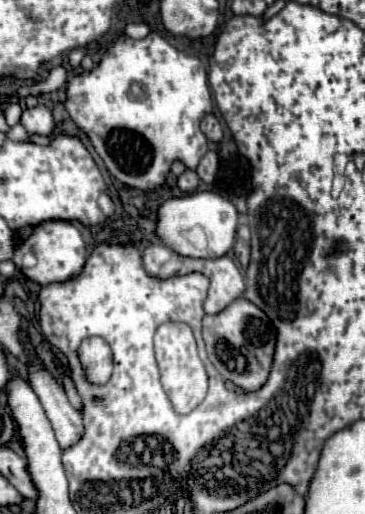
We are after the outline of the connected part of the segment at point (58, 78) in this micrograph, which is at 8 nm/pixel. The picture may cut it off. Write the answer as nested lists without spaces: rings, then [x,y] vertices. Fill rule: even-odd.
[[[62,66],[54,68],[49,76],[28,87],[23,85],[18,87],[18,94],[20,98],[25,98],[29,94],[38,96],[40,94],[50,93],[58,90],[67,82],[67,72]]]

